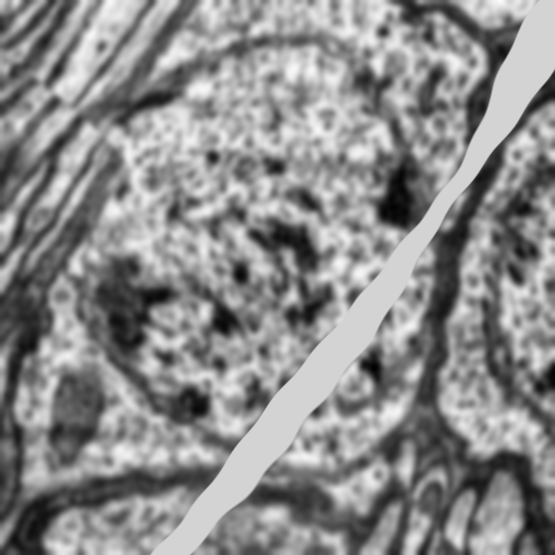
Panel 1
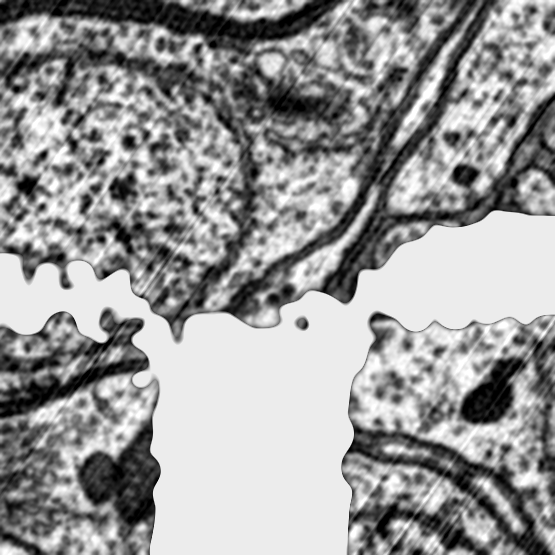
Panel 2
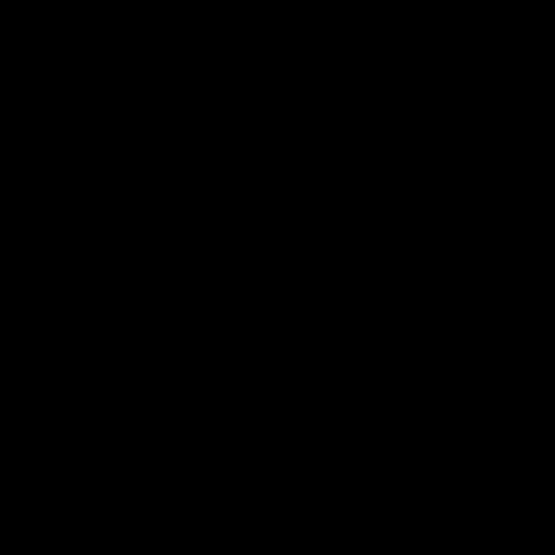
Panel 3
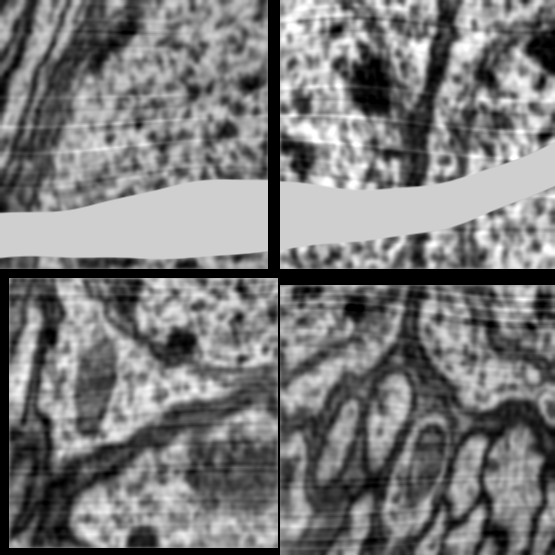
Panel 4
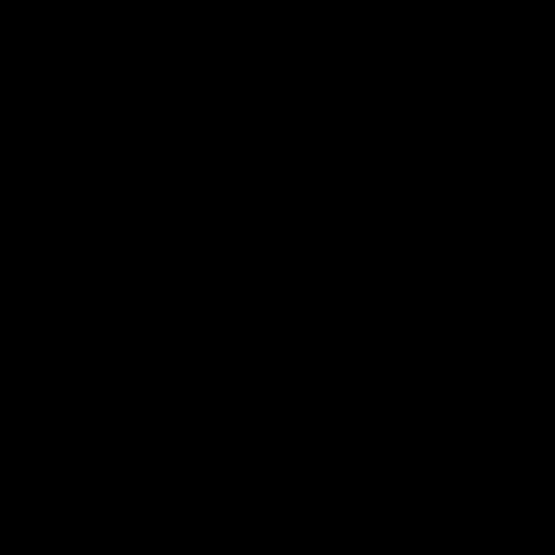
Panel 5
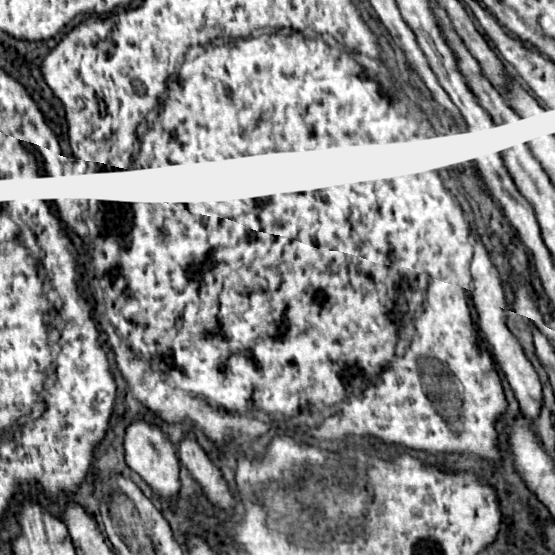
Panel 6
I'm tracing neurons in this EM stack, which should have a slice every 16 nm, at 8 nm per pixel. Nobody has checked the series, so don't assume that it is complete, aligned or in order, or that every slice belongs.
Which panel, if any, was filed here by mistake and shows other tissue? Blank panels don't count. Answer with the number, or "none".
2

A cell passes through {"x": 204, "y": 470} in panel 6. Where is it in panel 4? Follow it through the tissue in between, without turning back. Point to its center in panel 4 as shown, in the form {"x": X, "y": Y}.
{"x": 338, "y": 443}

